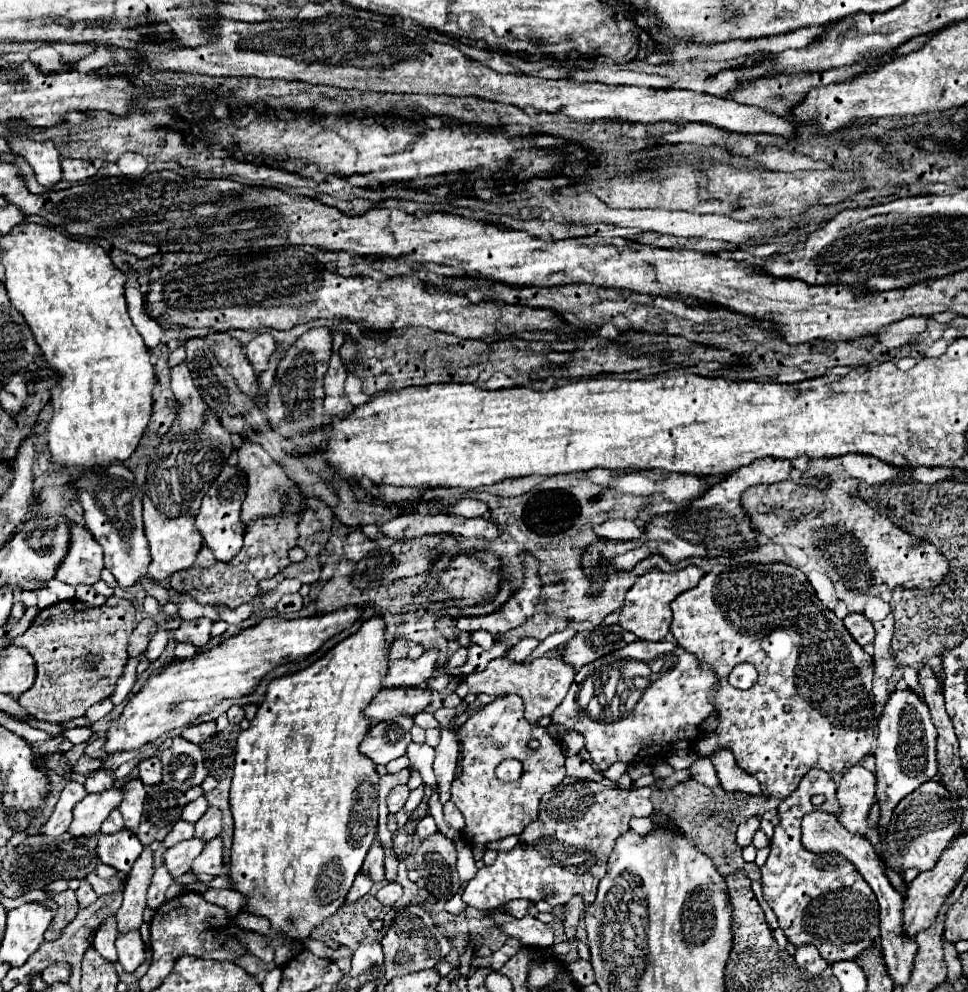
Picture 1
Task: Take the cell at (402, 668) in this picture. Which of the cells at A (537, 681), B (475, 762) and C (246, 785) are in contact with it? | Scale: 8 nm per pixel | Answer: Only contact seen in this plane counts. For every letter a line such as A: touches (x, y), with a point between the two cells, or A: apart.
A: apart
B: apart
C: touches (384, 675)

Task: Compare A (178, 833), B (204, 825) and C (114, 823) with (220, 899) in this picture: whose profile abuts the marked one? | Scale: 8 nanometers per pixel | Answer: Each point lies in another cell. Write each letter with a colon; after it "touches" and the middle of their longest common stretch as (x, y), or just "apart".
A: apart
B: apart
C: apart

